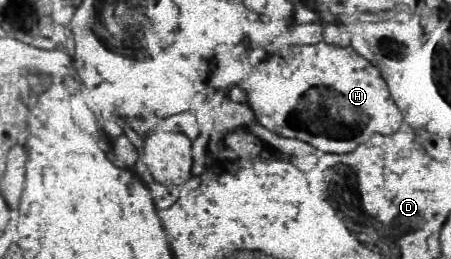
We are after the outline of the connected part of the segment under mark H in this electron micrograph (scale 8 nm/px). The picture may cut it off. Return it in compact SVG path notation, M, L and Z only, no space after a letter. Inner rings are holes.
M326 42L312 46L298 46L290 54L270 54L248 76L246 104L254 112L256 124L274 130L284 138L298 138L308 142L324 154L346 154L358 144L366 142L372 134L394 134L402 124L402 110L390 100L386 82L380 78L378 68L358 56L352 48L340 48Z

